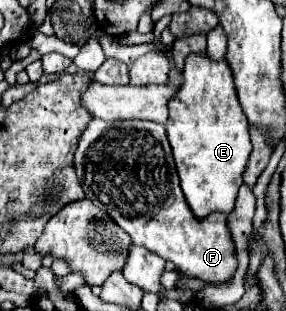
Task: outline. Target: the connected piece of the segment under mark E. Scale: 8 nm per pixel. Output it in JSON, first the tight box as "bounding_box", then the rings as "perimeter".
{"bounding_box":[165,52,251,218],"perimeter":[[[191,52],[185,60],[181,74],[183,74],[183,82],[181,82],[179,90],[175,92],[173,100],[169,100],[169,118],[165,122],[165,128],[167,128],[171,148],[173,148],[183,194],[187,198],[189,208],[193,210],[193,214],[197,218],[203,218],[211,212],[231,214],[237,192],[243,184],[241,174],[243,174],[243,170],[247,166],[247,158],[251,154],[251,140],[249,140],[249,130],[247,130],[249,122],[241,110],[231,68],[225,58],[213,60],[207,54]]]}

